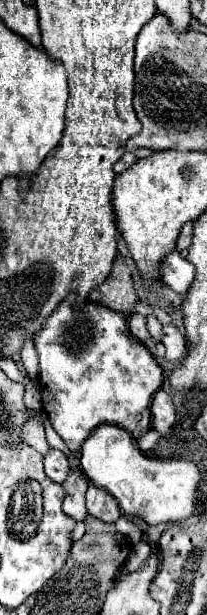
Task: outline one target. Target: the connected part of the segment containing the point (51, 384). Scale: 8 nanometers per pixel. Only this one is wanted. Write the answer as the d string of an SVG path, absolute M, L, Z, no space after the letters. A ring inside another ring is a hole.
M71 293L43 321L33 341L39 355L43 411L71 451L79 451L91 431L103 423L123 427L133 439L151 427L149 407L163 383L163 371L147 347L131 337L121 313L89 299L77 305L77 293Z

